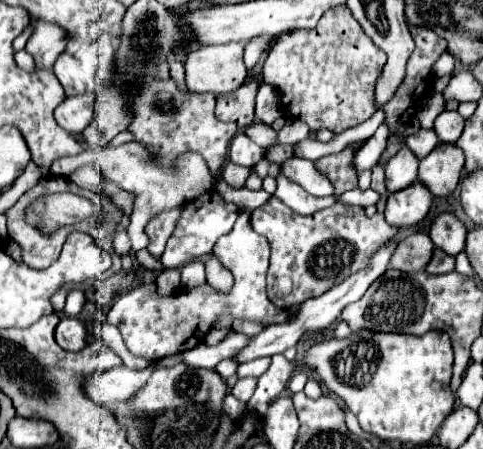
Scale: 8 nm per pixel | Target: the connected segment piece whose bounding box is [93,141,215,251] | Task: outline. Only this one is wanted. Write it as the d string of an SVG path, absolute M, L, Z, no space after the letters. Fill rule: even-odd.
M131 141L131 143L123 143L117 147L103 147L95 153L95 161L93 165L99 169L99 173L105 179L115 181L121 189L133 191L137 195L135 201L135 211L131 215L131 223L129 223L129 239L133 245L133 251L145 249L149 245L149 237L145 233L145 225L149 221L149 217L153 215L153 211L161 211L161 209L171 209L177 203L189 203L195 197L203 195L205 191L211 191L215 185L215 177L209 171L205 159L199 153L187 151L177 155L175 159L171 159L169 165L165 165L165 159L159 157L155 151L147 149L147 145Z

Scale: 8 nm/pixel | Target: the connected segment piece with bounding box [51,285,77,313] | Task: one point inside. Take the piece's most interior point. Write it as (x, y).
(58, 300)

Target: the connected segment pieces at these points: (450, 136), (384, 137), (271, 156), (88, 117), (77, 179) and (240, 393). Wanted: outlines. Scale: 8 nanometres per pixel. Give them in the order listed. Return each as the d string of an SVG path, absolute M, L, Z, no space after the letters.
M445 109L441 115L437 115L433 129L443 143L455 143L463 133L463 125L465 125L465 119L457 111Z
M385 123L379 125L379 129L373 133L373 137L369 137L369 139L363 143L363 149L359 149L359 151L355 153L355 167L357 167L357 171L369 169L369 167L373 167L373 165L379 161L381 153L383 153L385 147L387 147L389 137L391 137L389 127L387 127Z
M276 144L267 150L266 158L270 162L282 165L287 160L287 158L290 158L293 155L293 147L287 146L283 148L283 145Z
M93 93L73 95L73 97L67 97L55 109L55 119L57 119L57 123L63 125L63 129L69 129L69 133L79 135L93 121L93 107L95 107Z
M85 165L85 167L75 169L75 171L69 175L69 179L71 179L75 185L83 187L83 189L91 189L91 191L95 191L97 195L103 195L103 177L101 177L101 175L97 173L97 169L91 167L91 165Z
M245 377L245 379L237 379L237 383L233 385L231 393L233 393L239 401L247 403L249 397L253 395L253 389L255 389L255 387L257 387L257 377Z

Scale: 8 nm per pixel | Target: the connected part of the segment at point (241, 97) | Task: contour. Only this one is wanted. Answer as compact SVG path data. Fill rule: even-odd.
M247 81L237 91L217 97L215 115L221 121L233 121L239 129L249 127L253 123L257 87L259 87L257 81Z

